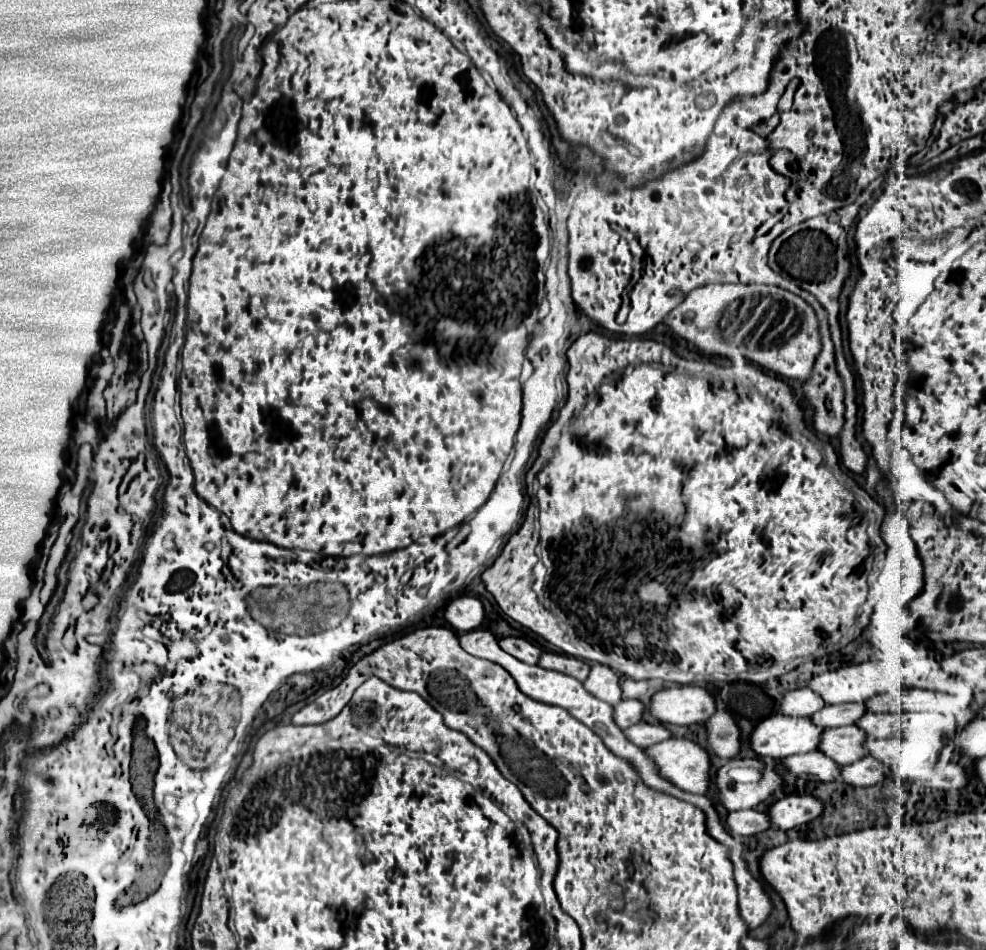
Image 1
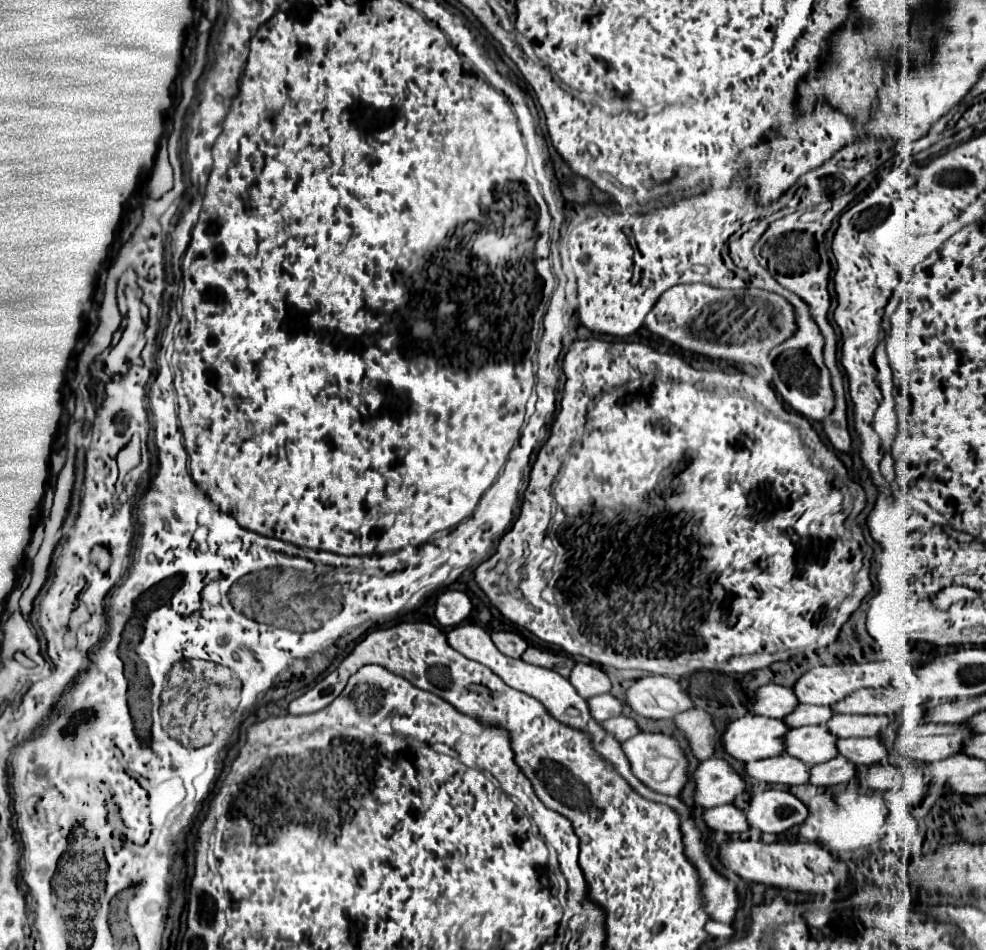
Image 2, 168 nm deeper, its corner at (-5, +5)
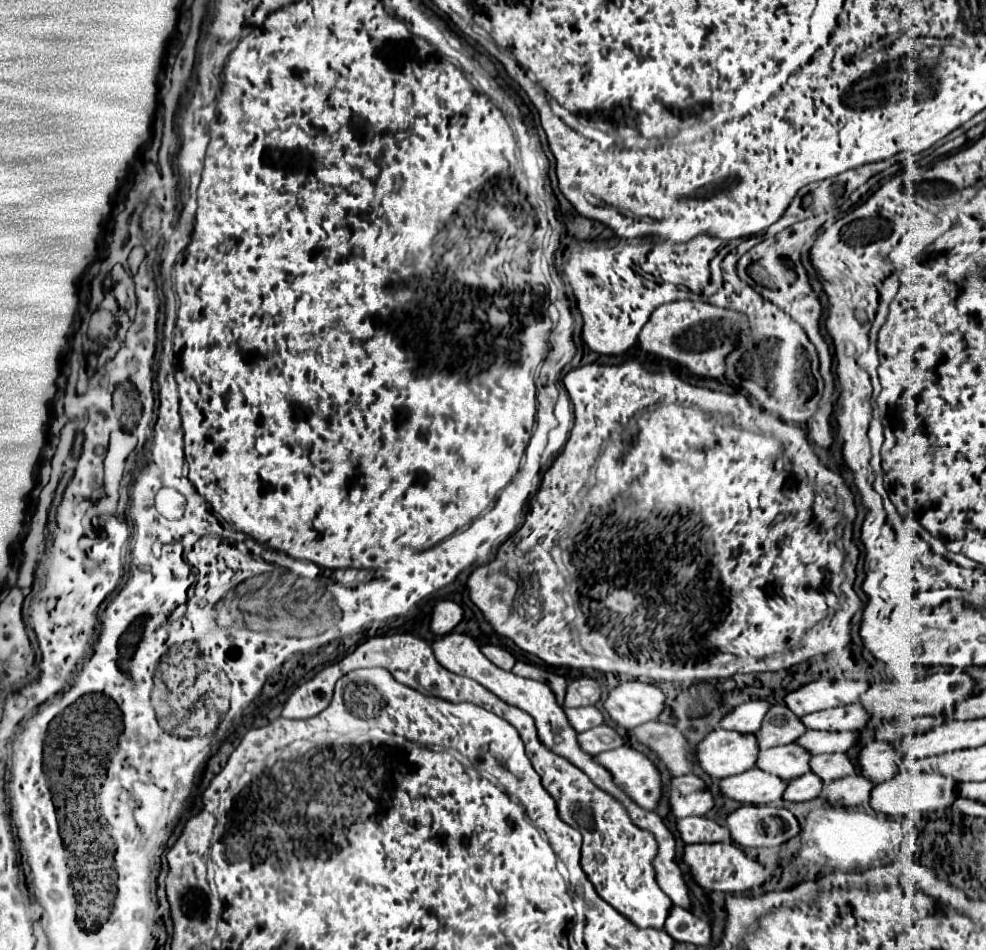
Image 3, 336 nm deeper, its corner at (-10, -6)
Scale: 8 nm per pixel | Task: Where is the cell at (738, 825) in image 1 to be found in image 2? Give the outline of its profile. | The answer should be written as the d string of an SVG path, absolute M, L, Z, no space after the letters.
M720 805L704 811L704 821L710 829L722 831L722 833L740 833L748 831L748 819L744 817L744 811L734 805Z

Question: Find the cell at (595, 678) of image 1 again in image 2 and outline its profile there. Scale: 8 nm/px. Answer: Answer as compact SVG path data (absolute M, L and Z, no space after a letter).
M576 663L570 675L570 683L576 687L576 691L582 697L594 697L594 695L604 695L610 693L612 683L608 675L602 671L602 667L594 663Z

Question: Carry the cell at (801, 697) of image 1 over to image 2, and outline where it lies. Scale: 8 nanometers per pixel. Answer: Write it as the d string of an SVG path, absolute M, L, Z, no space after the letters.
M764 685L756 691L756 701L752 705L752 711L756 715L766 717L786 717L796 709L796 693L784 685Z

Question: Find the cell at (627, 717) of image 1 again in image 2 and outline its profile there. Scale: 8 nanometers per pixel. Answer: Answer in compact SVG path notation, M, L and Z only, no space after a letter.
M612 695L592 697L592 699L588 699L588 705L590 705L592 717L596 721L606 721L606 719L618 717L618 715L622 715L622 709L624 709L624 703Z

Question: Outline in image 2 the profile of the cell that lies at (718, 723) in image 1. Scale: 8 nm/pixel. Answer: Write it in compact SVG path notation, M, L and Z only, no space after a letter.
M690 709L680 713L680 717L676 717L674 723L684 731L686 739L690 741L694 757L704 761L714 755L716 727L712 723L710 713L706 713L704 709Z

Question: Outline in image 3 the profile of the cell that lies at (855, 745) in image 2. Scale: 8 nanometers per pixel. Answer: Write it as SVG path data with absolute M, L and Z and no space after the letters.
M819 754L809 760L809 766L821 780L837 780L855 774L855 764L847 754Z

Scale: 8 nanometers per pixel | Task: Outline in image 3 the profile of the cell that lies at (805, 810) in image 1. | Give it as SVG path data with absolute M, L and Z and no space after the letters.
M739 806L727 816L725 824L731 840L747 848L777 846L799 832L797 818L789 810L775 806Z

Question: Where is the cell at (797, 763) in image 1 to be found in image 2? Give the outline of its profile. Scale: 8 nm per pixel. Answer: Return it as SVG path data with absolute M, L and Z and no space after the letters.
M770 757L746 765L746 775L764 781L764 783L782 783L782 785L802 785L810 777L810 767L796 757Z

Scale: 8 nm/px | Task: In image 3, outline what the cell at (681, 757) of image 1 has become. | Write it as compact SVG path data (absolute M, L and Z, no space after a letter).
M621 746L593 756L613 776L613 782L641 808L655 810L661 798L659 768L641 752Z

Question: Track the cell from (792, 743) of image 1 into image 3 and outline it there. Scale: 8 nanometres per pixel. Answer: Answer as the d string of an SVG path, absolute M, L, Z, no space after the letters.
M713 730L697 744L695 762L717 780L741 774L757 762L757 738L755 734Z

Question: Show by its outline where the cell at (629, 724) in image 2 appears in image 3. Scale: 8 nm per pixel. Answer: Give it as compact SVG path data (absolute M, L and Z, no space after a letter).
M605 724L577 734L577 742L581 744L581 750L591 756L623 746L623 738L613 728L609 728Z

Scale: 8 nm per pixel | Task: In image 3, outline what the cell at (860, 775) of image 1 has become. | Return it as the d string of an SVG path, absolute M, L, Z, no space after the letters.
M807 772L805 776L787 782L785 798L783 800L789 800L789 802L807 802L807 800L817 798L821 794L821 788L823 788L821 778L819 776L811 776L811 772Z

